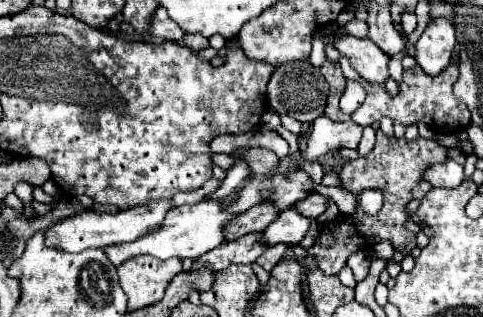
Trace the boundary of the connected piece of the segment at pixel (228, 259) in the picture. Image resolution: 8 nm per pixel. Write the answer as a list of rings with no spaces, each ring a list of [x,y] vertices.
[[[247,233],[237,241],[225,241],[215,251],[209,251],[201,259],[197,259],[191,269],[199,269],[209,265],[213,271],[221,271],[231,263],[255,263],[255,259],[267,249],[269,245],[263,243],[263,233]]]

